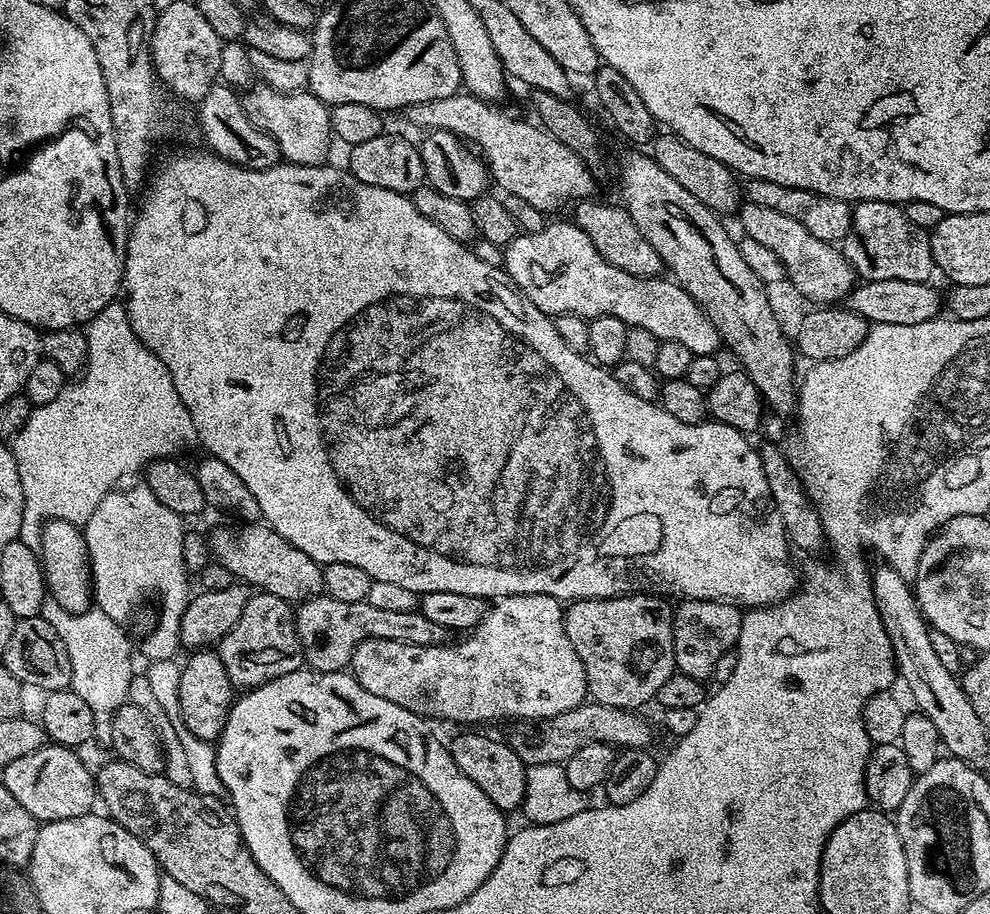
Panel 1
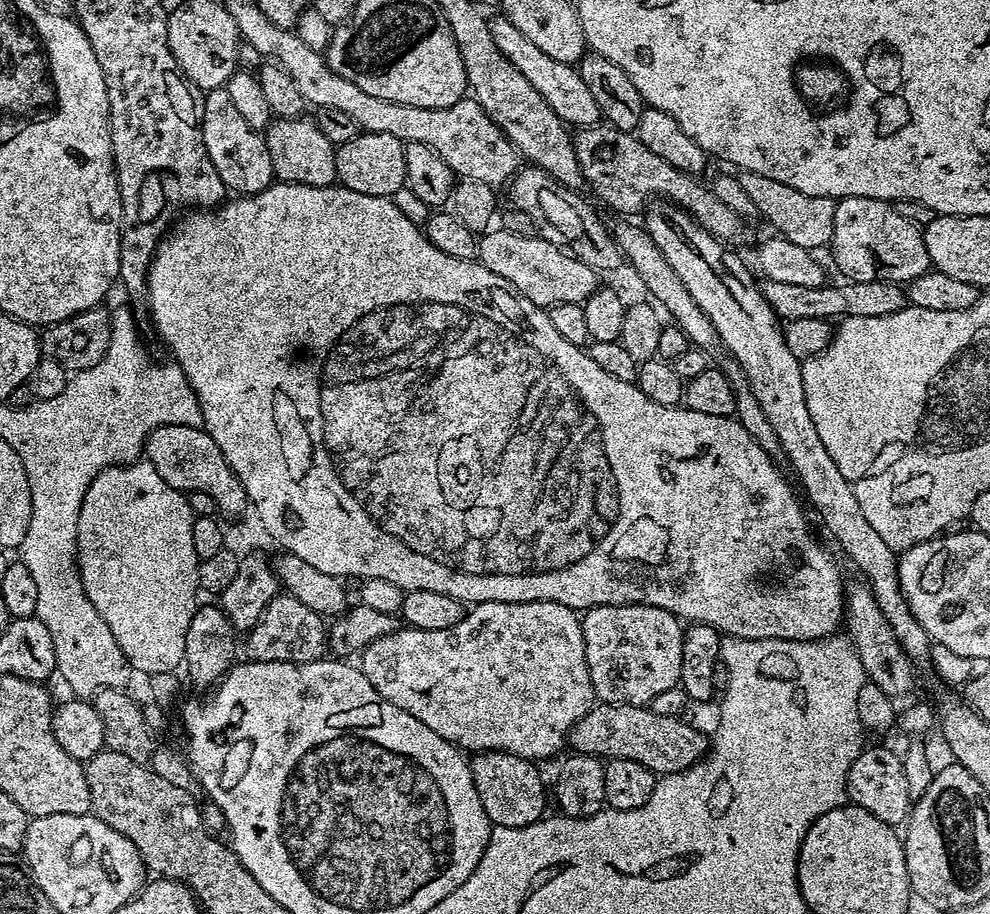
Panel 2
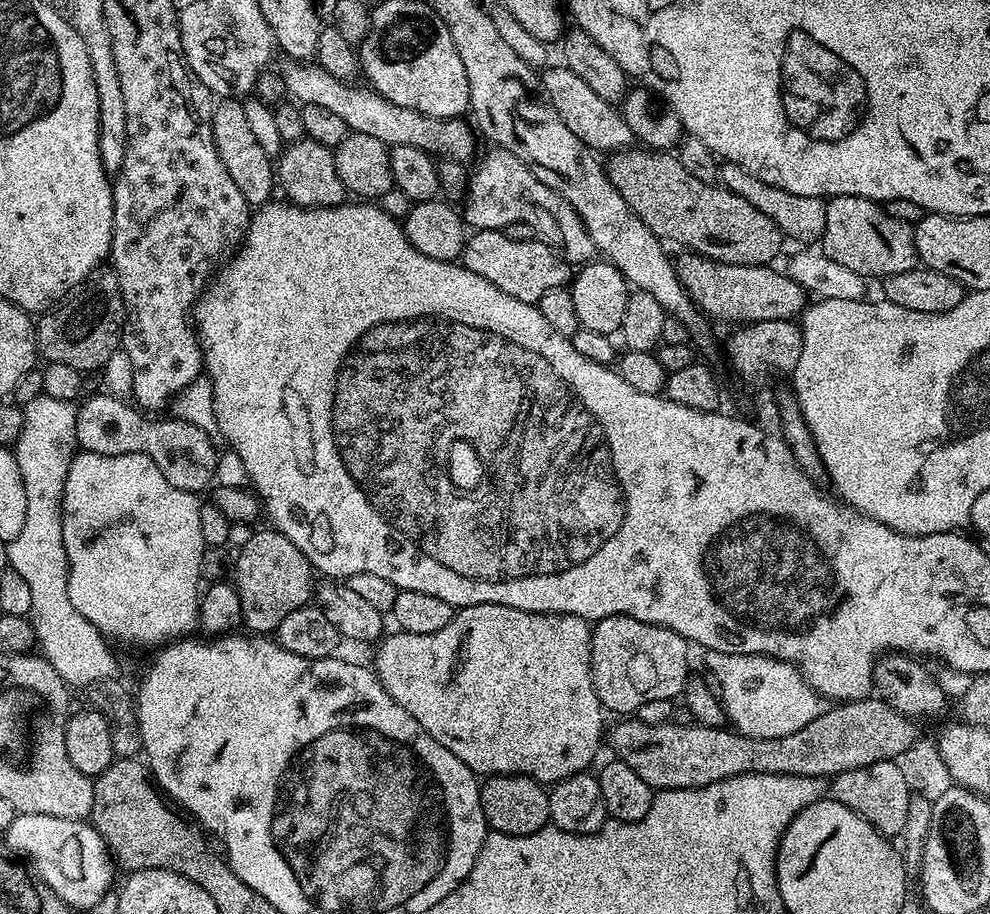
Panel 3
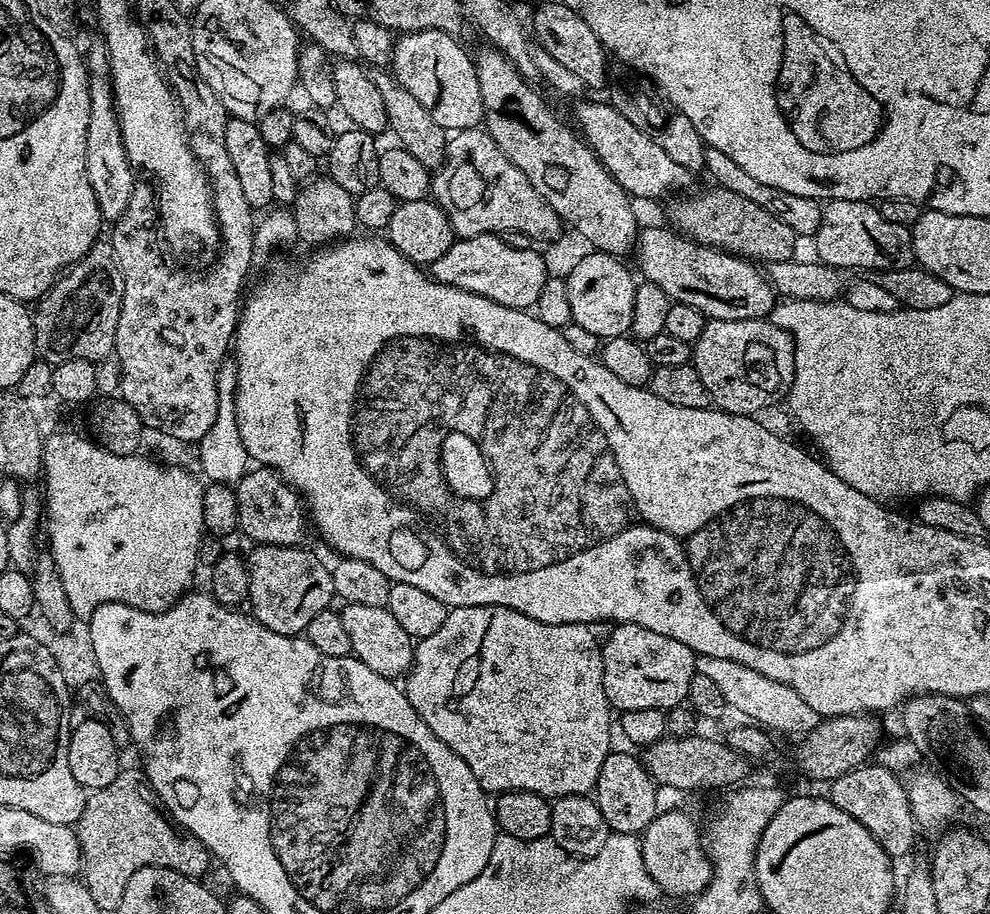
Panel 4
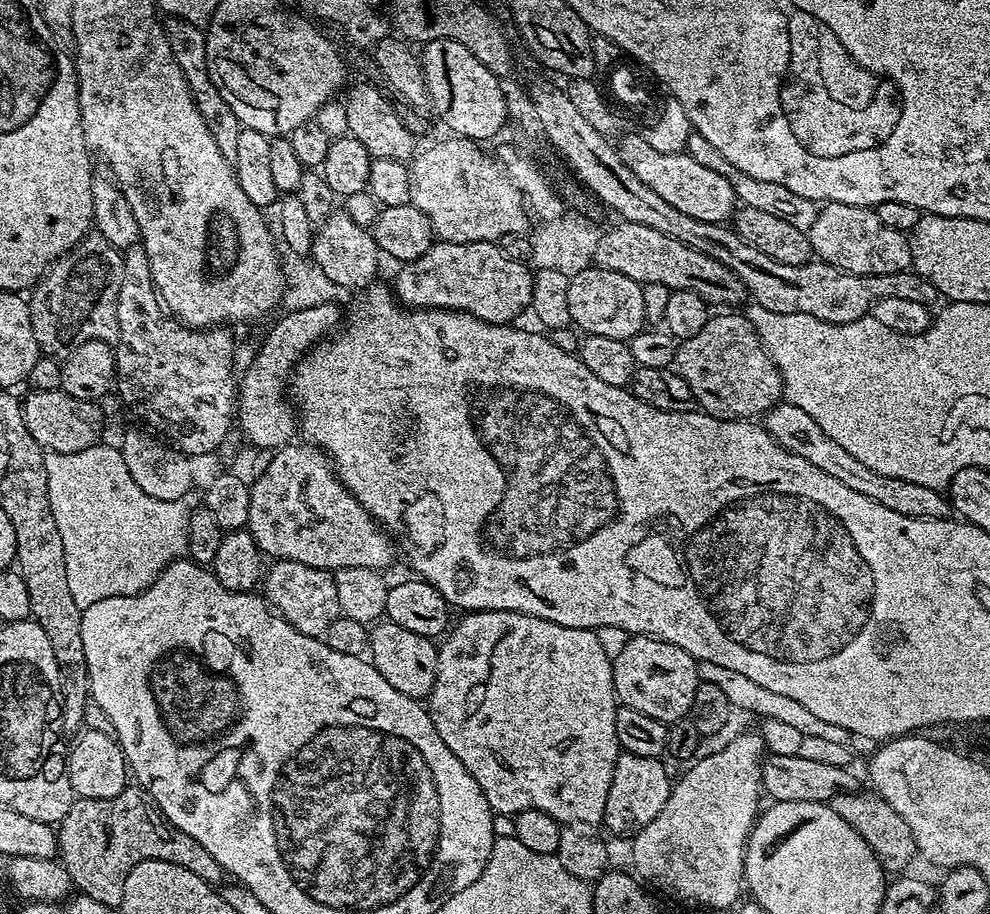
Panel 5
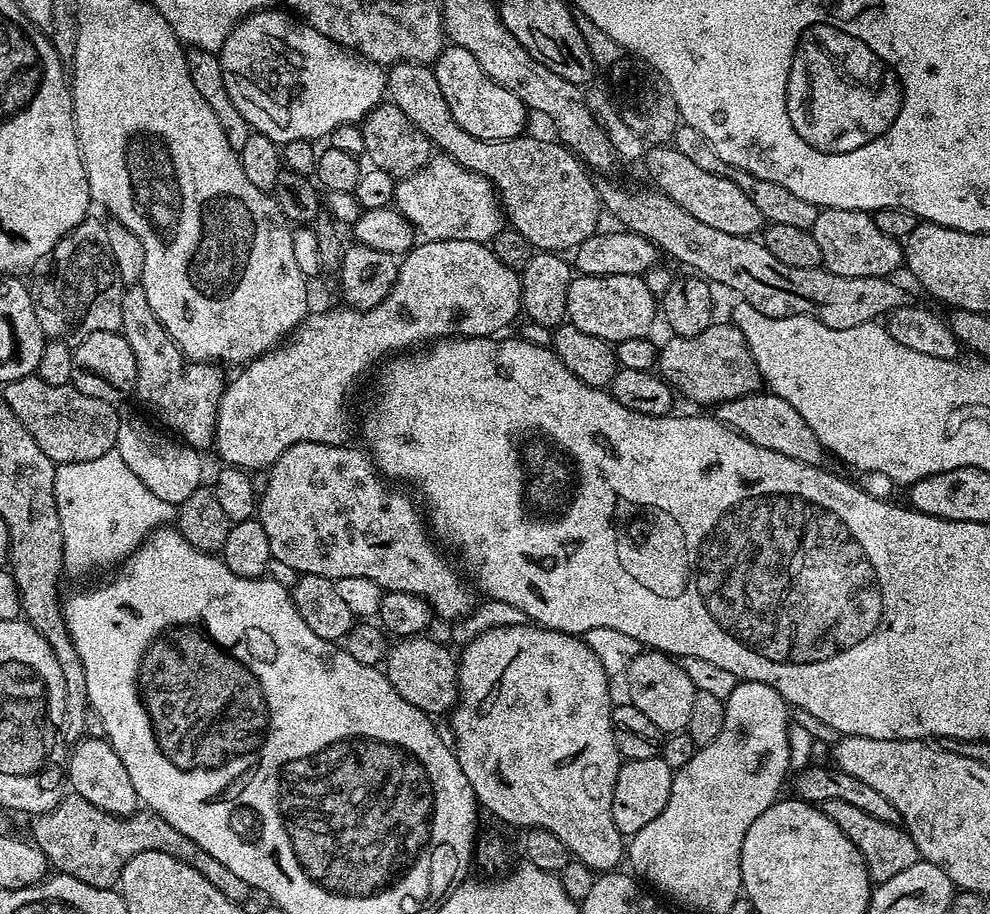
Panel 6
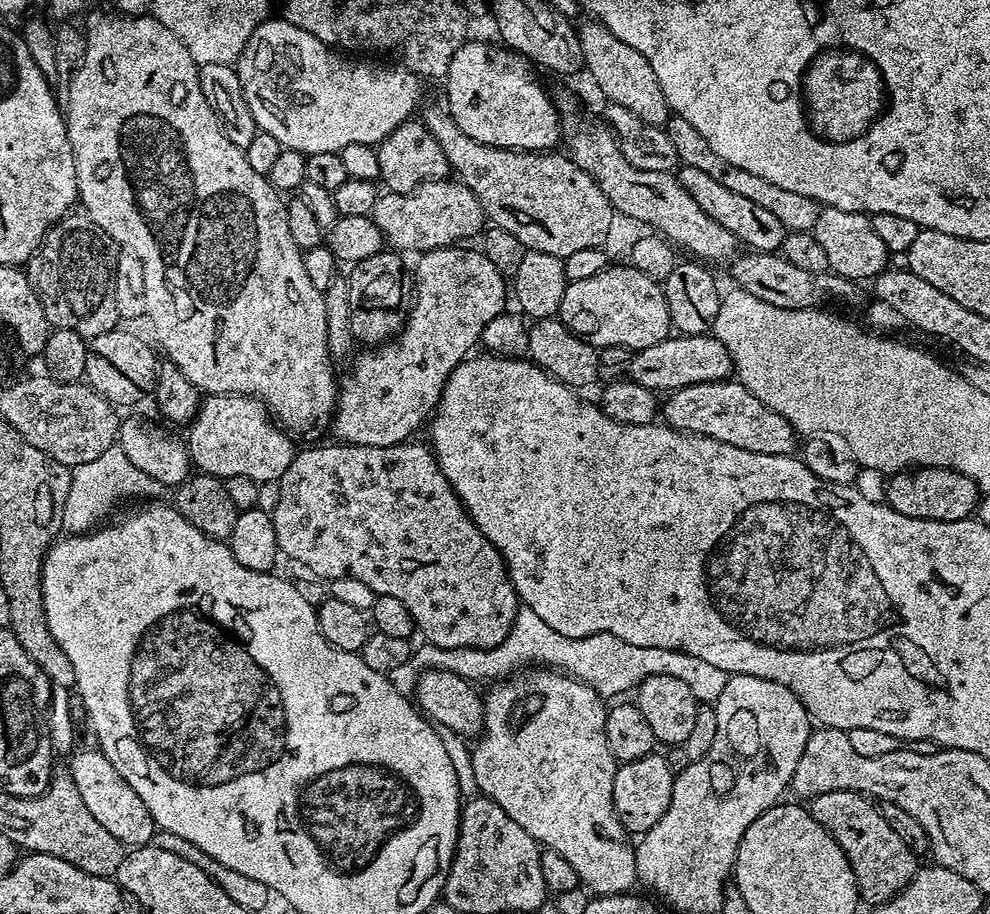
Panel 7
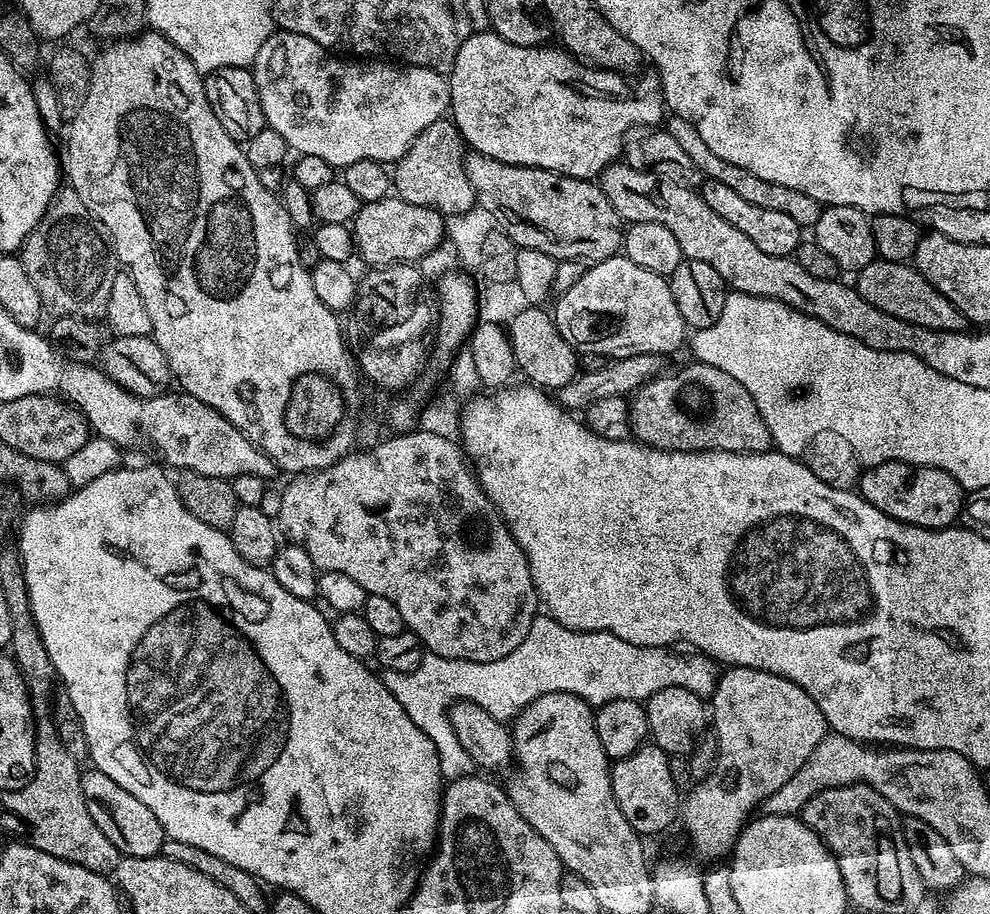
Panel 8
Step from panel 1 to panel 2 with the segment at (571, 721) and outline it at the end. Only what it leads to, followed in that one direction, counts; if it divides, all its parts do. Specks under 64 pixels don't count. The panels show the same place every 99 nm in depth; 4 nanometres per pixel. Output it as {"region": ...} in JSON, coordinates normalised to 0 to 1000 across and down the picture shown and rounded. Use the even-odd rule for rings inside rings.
{"region":[[[609,768],[603,769],[598,776],[594,778],[591,783],[582,791],[581,794],[574,801],[573,813],[578,814],[577,822],[579,824],[585,825],[587,827],[600,827],[603,829],[617,829],[619,832],[639,832],[640,834],[644,834],[648,838],[653,838],[658,845],[664,847],[670,847],[676,849],[677,847],[681,847],[682,845],[688,845],[689,842],[693,842],[697,838],[701,838],[704,834],[711,829],[711,824],[715,822],[717,817],[716,806],[713,804],[710,805],[709,802],[706,801],[705,798],[702,796],[699,792],[694,792],[694,787],[685,784],[685,783],[674,783],[673,781],[661,781],[659,779],[658,774],[647,772],[644,770],[611,770]]]}

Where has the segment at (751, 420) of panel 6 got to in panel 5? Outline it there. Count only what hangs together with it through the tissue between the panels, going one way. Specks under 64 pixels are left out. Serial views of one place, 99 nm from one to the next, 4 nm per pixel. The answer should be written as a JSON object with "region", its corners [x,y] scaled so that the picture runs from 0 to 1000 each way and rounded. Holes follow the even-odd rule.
{"region":[[[795,440],[784,442],[772,452],[770,466],[782,479],[786,488],[790,488],[798,497],[806,497],[806,501],[814,501],[818,510],[826,510],[838,523],[846,523],[851,532],[859,532],[867,540],[875,540],[875,545],[883,545],[883,549],[895,554],[895,558],[903,558],[906,562],[915,562],[915,567],[928,569],[957,569],[963,563],[962,550],[951,535],[930,532],[927,527],[915,527],[915,523],[895,523],[895,519],[887,519],[887,514],[879,514],[867,501],[862,501],[847,484],[842,484],[814,449]]]}

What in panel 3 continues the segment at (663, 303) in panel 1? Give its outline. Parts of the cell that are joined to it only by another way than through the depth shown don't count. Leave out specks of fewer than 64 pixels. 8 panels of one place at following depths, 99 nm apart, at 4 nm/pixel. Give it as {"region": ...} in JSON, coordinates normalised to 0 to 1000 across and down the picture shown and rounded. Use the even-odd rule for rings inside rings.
{"region":[[[499,249],[478,253],[470,261],[467,288],[469,292],[474,293],[479,300],[491,304],[491,309],[503,313],[503,317],[515,322],[515,326],[523,326],[532,333],[542,333],[547,326],[547,322],[552,322],[552,317],[571,314],[576,306],[574,286],[569,280],[559,276],[555,267],[548,267],[546,263],[542,261],[535,265],[519,265],[519,260],[511,260],[508,252]]]}

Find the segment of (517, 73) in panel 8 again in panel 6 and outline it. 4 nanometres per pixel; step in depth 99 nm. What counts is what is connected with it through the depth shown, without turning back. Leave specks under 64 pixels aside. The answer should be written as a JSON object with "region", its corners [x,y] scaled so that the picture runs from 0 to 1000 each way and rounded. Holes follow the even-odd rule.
{"region":[[[460,50],[449,51],[444,62],[438,67],[438,78],[442,94],[446,94],[451,116],[455,116],[457,131],[463,133],[463,138],[467,138],[471,147],[479,147],[479,151],[488,153],[510,153],[530,143],[529,135],[535,128],[534,119],[519,103],[515,103],[515,98],[496,88],[487,72],[483,72],[483,63],[479,63],[475,55]]]}

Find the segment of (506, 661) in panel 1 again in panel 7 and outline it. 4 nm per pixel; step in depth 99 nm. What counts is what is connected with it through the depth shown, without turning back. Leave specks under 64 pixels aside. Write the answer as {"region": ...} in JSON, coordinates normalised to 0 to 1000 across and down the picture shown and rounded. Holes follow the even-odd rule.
{"region":[[[537,729],[532,733],[522,734],[512,742],[500,745],[494,753],[497,754],[493,758],[490,756],[487,761],[489,767],[489,800],[478,813],[482,814],[477,818],[477,827],[475,823],[475,845],[477,840],[477,849],[481,852],[482,860],[485,861],[482,862],[484,870],[493,871],[499,877],[503,877],[503,882],[507,882],[507,886],[511,886],[511,891],[515,891],[515,895],[519,895],[519,899],[523,899],[523,904],[527,904],[527,908],[531,908],[531,912],[535,912],[535,917],[539,917],[542,923],[555,932],[568,934],[568,939],[572,939],[572,943],[576,943],[576,947],[580,947],[580,956],[584,956],[586,967],[591,973],[608,980],[619,980],[625,976],[637,977],[639,975],[638,967],[643,966],[642,929],[639,920],[634,920],[637,919],[636,912],[628,904],[628,899],[620,886],[618,870],[620,869],[620,847],[624,839],[624,833],[620,829],[620,825],[616,825],[616,816],[612,812],[614,775],[611,767],[595,748],[582,744],[569,733],[553,729]]]}

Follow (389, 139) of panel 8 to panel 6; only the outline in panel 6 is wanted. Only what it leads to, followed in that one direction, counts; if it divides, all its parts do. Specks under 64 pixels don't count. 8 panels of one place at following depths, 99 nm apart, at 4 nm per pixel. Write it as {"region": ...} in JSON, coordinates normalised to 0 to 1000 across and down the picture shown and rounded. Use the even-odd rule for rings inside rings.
{"region":[[[260,11],[247,18],[241,26],[236,28],[236,33],[230,38],[228,46],[222,51],[220,58],[222,71],[224,72],[224,83],[228,90],[228,98],[236,112],[236,116],[240,116],[240,125],[244,125],[244,129],[248,129],[252,141],[254,141],[255,144],[264,144],[269,151],[273,151],[277,156],[286,160],[298,153],[323,155],[331,150],[341,138],[345,138],[346,136],[363,137],[368,128],[373,127],[389,108],[389,75],[385,73],[385,71],[379,70],[378,67],[371,66],[369,61],[362,61],[360,58],[352,56],[351,53],[346,53],[344,48],[339,48],[333,42],[321,37],[321,33],[317,33],[302,20],[296,20],[290,12],[287,12],[288,14],[275,12],[276,11]]]}

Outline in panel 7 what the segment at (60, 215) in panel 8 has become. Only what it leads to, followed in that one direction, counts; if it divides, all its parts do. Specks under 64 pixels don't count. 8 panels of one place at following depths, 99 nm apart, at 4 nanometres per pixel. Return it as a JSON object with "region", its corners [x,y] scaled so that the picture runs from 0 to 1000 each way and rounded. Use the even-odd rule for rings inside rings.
{"region":[[[77,231],[64,236],[48,251],[36,277],[26,286],[26,296],[49,356],[53,359],[75,361],[81,368],[92,370],[104,363],[112,363],[118,358],[115,304],[119,268],[111,260],[111,256],[107,256],[107,252],[103,252],[103,247],[99,247],[99,243],[95,243],[84,231]]]}

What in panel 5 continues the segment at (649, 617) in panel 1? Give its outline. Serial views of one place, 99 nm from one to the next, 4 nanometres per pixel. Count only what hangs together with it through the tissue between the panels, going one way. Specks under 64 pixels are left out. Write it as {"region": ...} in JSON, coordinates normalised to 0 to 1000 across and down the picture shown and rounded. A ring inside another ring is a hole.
{"region":[[[645,694],[635,695],[628,716],[618,719],[618,736],[622,764],[629,774],[657,781],[657,786],[665,786],[673,793],[696,782],[701,757],[708,746],[705,723],[689,707]]]}

